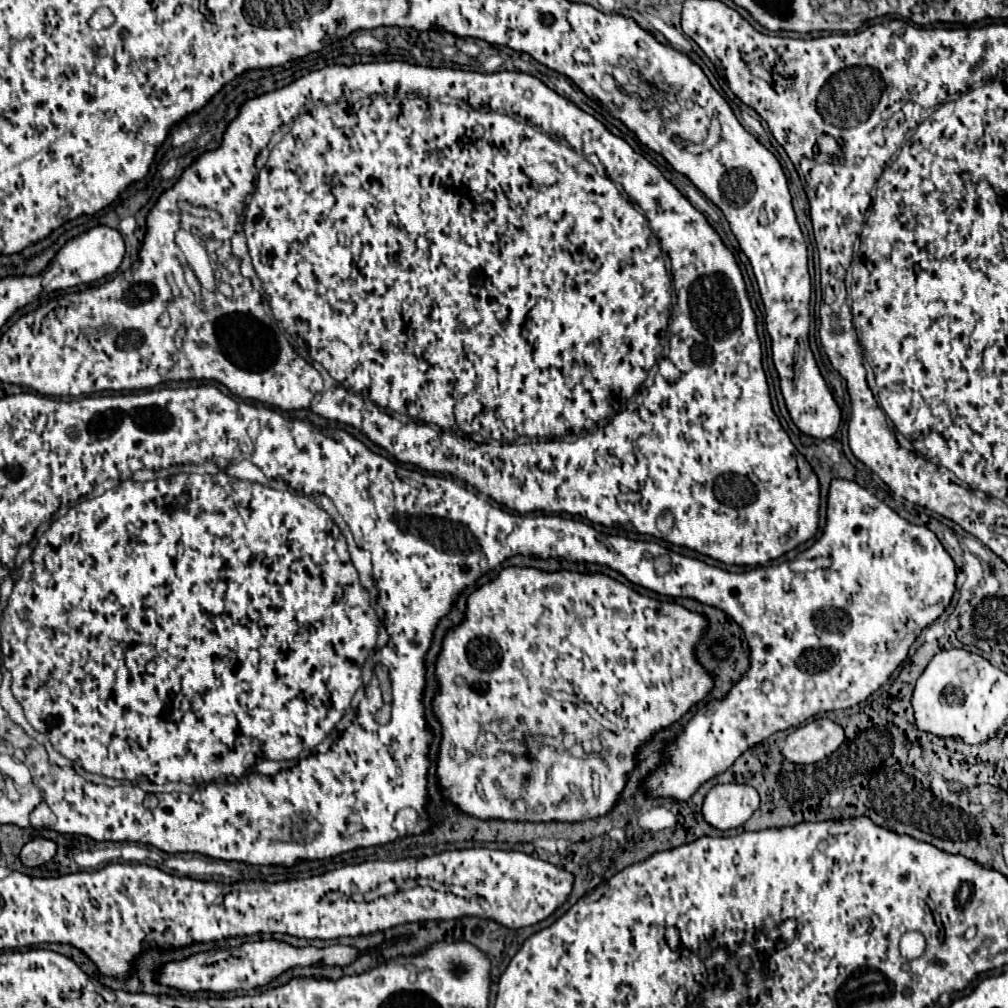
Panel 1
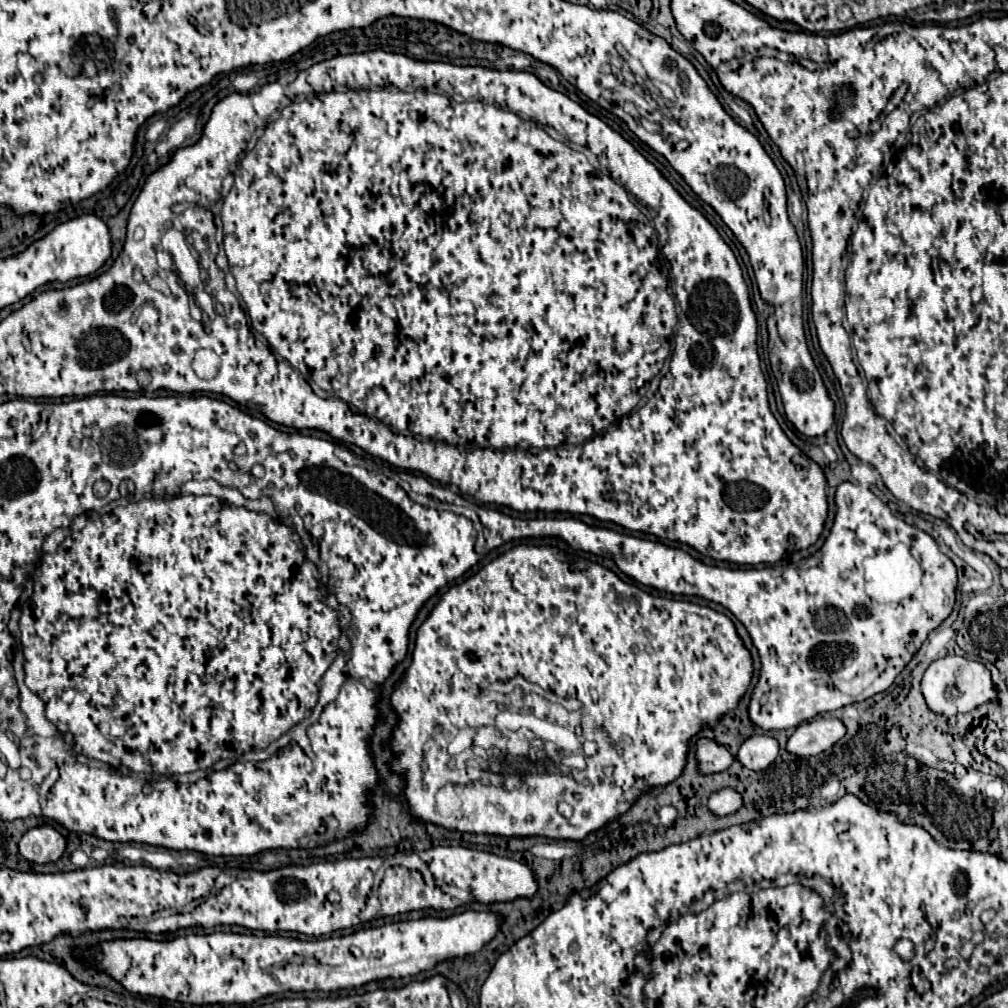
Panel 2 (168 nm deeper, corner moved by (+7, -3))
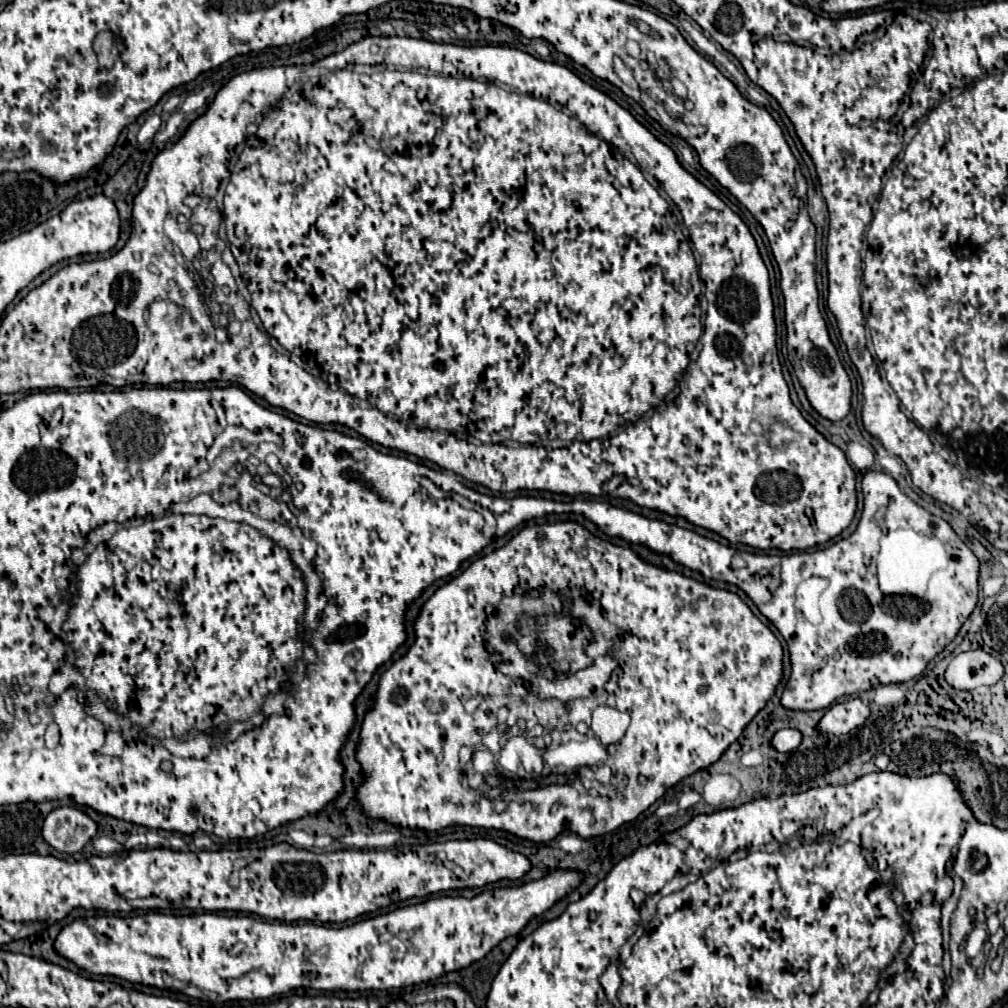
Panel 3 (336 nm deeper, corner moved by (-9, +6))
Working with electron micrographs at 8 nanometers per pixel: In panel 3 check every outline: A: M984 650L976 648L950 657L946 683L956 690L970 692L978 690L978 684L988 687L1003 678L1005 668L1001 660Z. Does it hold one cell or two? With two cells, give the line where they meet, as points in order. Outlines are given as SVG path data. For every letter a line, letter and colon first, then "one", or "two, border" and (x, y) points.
A: one

